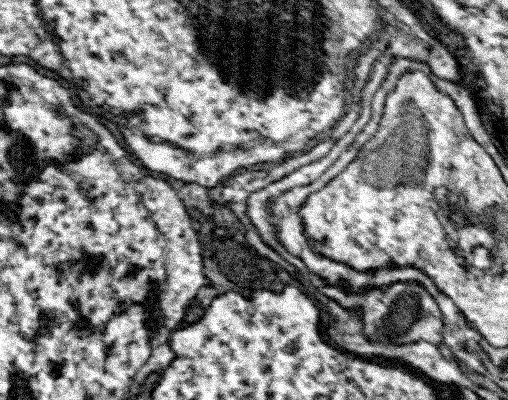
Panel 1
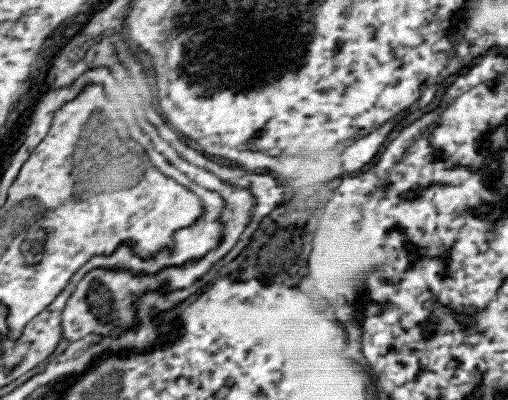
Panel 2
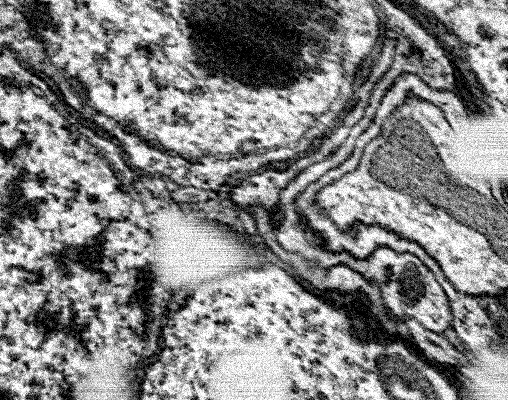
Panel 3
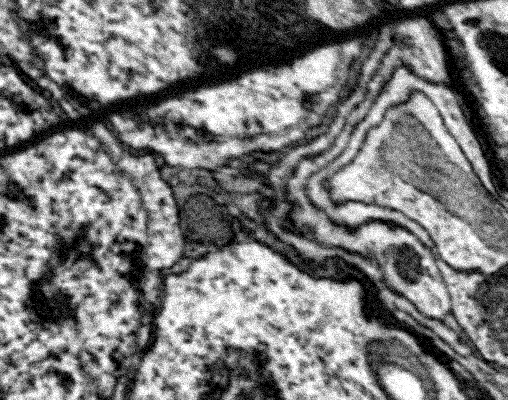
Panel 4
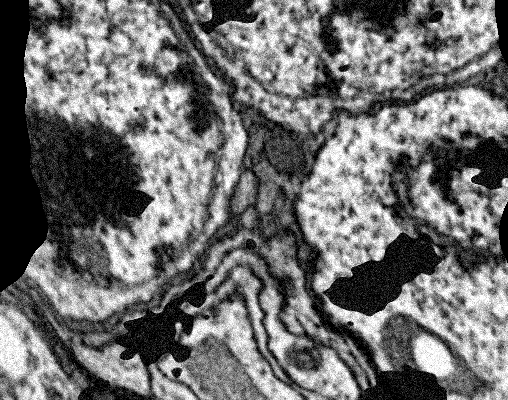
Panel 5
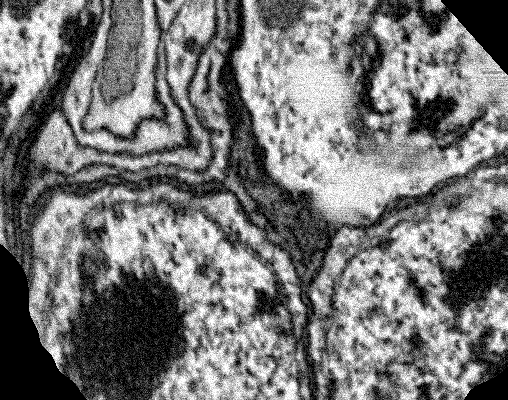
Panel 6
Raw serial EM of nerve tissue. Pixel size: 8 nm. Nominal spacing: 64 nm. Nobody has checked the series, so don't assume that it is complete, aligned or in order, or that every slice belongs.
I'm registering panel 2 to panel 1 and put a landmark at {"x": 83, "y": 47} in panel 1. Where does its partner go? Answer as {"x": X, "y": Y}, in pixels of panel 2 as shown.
{"x": 422, "y": 45}

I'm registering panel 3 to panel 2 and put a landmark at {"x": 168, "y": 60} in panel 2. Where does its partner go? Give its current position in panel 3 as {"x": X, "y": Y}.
{"x": 337, "y": 59}

